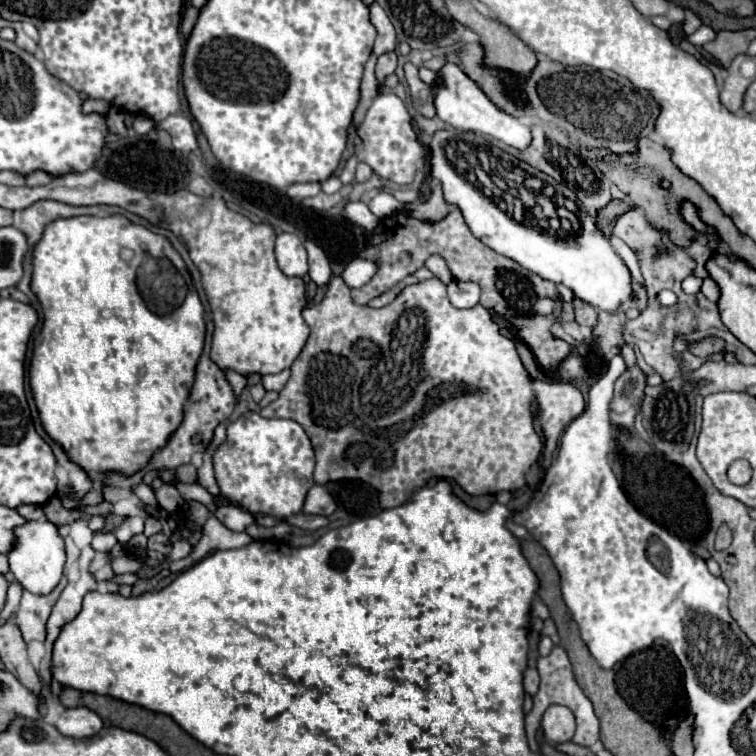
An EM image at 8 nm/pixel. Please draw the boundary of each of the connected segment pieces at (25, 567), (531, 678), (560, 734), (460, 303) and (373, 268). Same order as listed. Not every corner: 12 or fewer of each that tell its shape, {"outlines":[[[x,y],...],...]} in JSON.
{"outlines":[[[49,520],[15,530],[15,580],[49,594],[63,576],[65,544]],[[529,668],[525,672],[525,692],[535,696],[539,676]],[[549,706],[543,714],[545,738],[569,742],[575,716],[565,706]],[[453,280],[447,286],[455,308],[473,308],[479,286]],[[355,258],[347,264],[343,280],[361,288],[375,276],[377,260]]]}

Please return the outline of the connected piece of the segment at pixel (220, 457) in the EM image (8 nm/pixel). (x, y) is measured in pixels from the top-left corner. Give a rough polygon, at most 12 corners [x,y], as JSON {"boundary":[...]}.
{"boundary":[[245,412],[213,452],[249,512],[303,510],[315,456],[295,420]]}

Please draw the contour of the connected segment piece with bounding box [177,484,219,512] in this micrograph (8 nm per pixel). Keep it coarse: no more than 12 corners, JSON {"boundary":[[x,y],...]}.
{"boundary":[[177,484],[187,502],[207,506],[209,512],[219,508],[217,498],[201,484]]}

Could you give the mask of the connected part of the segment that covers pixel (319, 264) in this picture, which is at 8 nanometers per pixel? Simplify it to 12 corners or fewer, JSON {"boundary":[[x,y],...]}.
{"boundary":[[305,242],[309,276],[317,286],[331,278],[331,260],[315,242]]}

